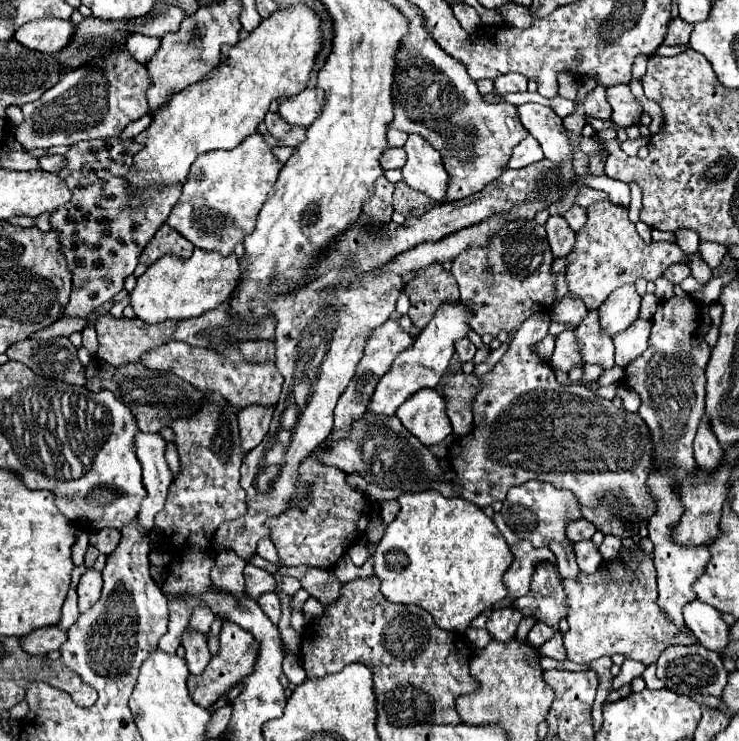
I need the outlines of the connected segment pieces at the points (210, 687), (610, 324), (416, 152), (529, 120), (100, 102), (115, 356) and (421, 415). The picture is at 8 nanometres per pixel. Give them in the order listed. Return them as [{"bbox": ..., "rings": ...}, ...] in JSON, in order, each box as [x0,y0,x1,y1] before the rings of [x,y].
[{"bbox":[188,621,260,707],"rings":[[[224,621],[222,631],[220,631],[220,651],[216,655],[212,655],[210,665],[206,665],[202,675],[188,677],[188,691],[190,691],[192,701],[200,707],[210,707],[214,701],[218,701],[232,685],[236,685],[238,681],[242,681],[244,677],[248,677],[252,673],[254,661],[258,657],[258,649],[260,649],[260,645],[252,633],[244,631],[236,623]]]},{"bbox":[598,285,640,337],"rings":[[[622,285],[598,307],[600,315],[598,321],[602,331],[614,337],[638,319],[638,311],[640,311],[640,295],[636,293],[634,285]]]},{"bbox":[402,135,448,203],"rings":[[[408,135],[404,145],[408,153],[408,161],[402,167],[404,181],[412,187],[428,195],[432,201],[442,203],[446,199],[448,189],[448,173],[442,165],[440,153],[420,135]]]},{"bbox":[518,103,574,165],"rings":[[[524,103],[518,107],[518,115],[522,125],[530,131],[530,135],[538,139],[548,161],[562,165],[564,161],[574,159],[572,145],[562,125],[562,119],[550,107],[538,103]]]},{"bbox":[16,47,148,151],"rings":[[[120,47],[106,59],[66,71],[62,79],[38,101],[26,103],[22,107],[24,123],[16,127],[16,139],[26,147],[26,151],[30,151],[36,147],[48,149],[52,145],[74,145],[88,139],[118,137],[130,121],[148,113],[146,89],[146,67],[132,59],[126,47]]]},{"bbox":[96,313,178,367],"rings":[[[104,313],[96,319],[96,331],[98,331],[98,357],[106,363],[118,367],[126,363],[136,363],[142,359],[142,353],[148,353],[154,347],[160,347],[172,339],[174,327],[178,321],[162,321],[162,325],[146,325],[144,321],[136,319],[114,319],[110,313]]]},{"bbox":[396,389,452,445],"rings":[[[422,389],[422,393],[414,393],[414,397],[410,397],[396,415],[424,445],[436,445],[452,433],[444,399],[436,389]]]}]

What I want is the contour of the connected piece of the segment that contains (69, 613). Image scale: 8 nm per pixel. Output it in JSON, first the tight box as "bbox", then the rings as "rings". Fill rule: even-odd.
{"bbox":[58,585,78,629],"rings":[[[70,585],[68,589],[68,597],[66,597],[66,603],[62,607],[62,619],[58,623],[60,629],[68,629],[78,617],[78,607],[76,607],[76,585]]]}

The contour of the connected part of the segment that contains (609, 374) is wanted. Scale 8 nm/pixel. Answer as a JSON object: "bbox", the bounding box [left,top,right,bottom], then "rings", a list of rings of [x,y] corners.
{"bbox":[598,365,624,385],"rings":[[[614,365],[612,369],[606,369],[606,371],[600,375],[598,383],[600,383],[600,385],[610,385],[610,383],[618,383],[618,381],[622,381],[622,379],[624,379],[624,369],[618,367],[618,365]]]}

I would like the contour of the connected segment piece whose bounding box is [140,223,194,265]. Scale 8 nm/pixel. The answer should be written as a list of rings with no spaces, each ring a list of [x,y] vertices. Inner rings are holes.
[[[162,225],[156,235],[150,239],[150,243],[144,247],[142,255],[140,255],[140,263],[144,265],[152,265],[156,259],[164,257],[166,253],[174,253],[178,257],[190,257],[190,253],[194,251],[194,245],[190,241],[186,241],[176,229],[172,229],[170,225]]]

